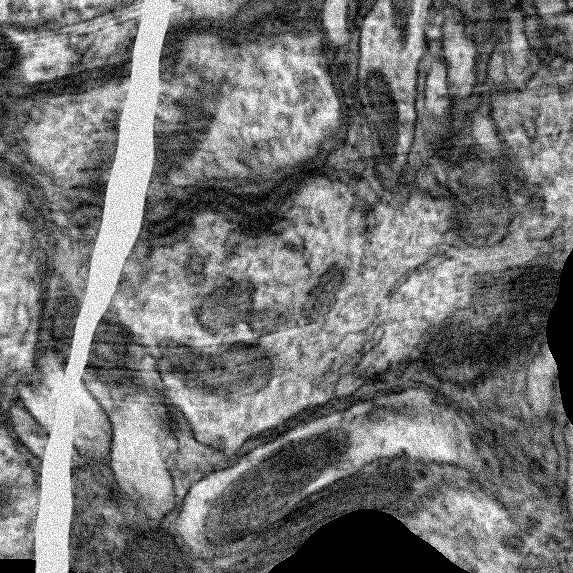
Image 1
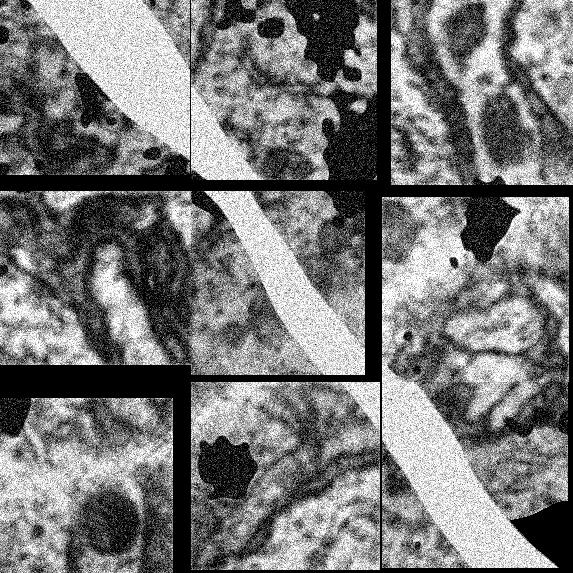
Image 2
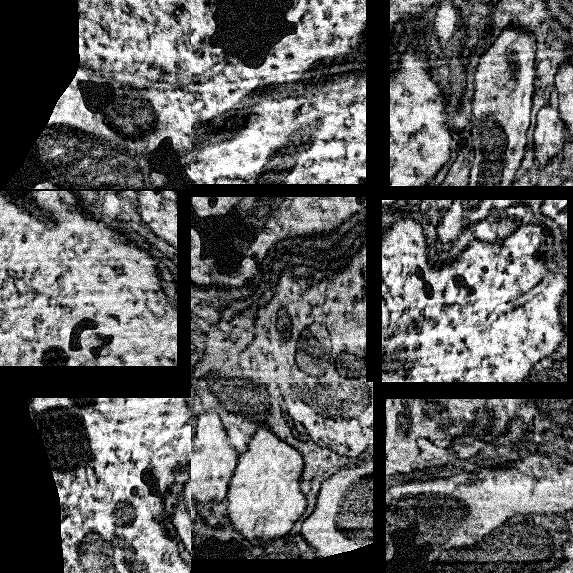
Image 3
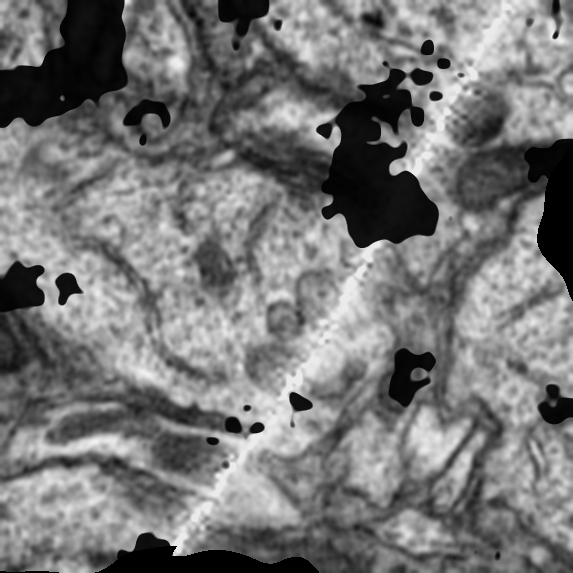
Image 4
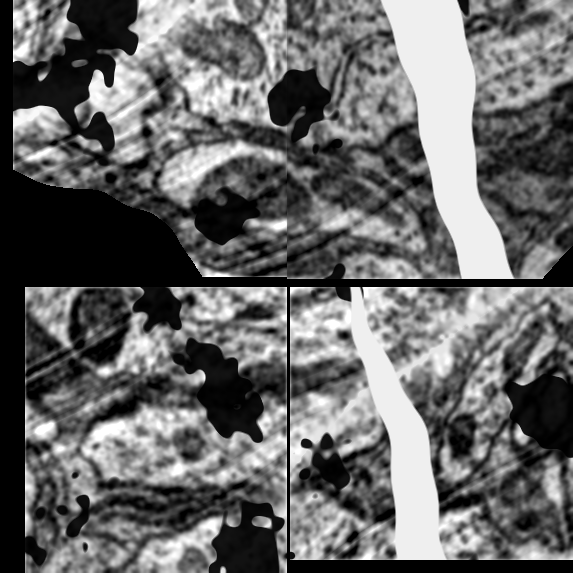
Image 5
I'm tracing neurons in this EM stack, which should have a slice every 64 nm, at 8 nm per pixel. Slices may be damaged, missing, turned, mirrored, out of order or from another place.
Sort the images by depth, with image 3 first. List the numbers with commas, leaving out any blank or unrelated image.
3, 1, 5, 4, 2

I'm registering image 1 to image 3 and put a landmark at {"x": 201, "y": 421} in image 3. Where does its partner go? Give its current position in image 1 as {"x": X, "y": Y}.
{"x": 52, "y": 378}

